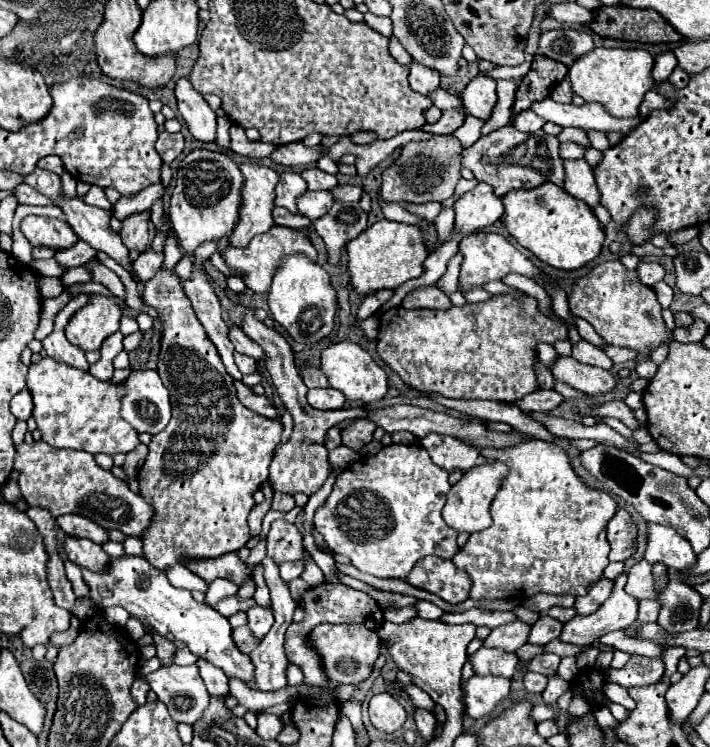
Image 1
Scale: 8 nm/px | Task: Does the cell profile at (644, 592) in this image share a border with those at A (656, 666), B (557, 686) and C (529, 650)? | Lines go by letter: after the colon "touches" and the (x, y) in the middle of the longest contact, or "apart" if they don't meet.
A: apart
B: apart
C: apart

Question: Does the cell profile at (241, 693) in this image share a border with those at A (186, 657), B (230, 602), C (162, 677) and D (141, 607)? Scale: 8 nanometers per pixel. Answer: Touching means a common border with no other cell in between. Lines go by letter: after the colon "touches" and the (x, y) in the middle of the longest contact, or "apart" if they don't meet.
A: apart
B: apart
C: apart
D: touches (237, 677)

